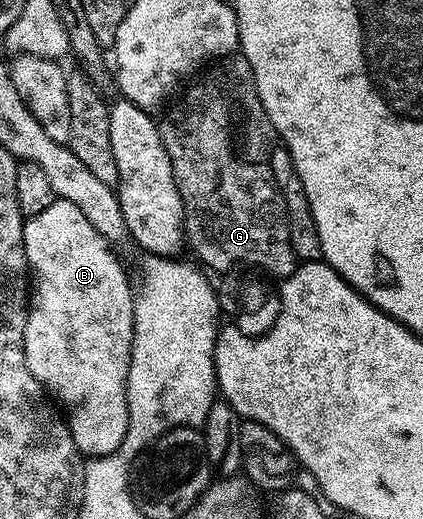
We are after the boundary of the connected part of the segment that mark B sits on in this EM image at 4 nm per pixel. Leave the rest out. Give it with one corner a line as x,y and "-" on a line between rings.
63,198
57,199
44,212
31,214
25,219
26,227
24,228
24,252
26,253
26,265
28,267
29,277
32,279
32,301
29,303
26,312
26,327
24,328
24,360
28,364
28,372
36,376
36,380
50,395
51,399
60,403
64,411
64,417
70,423
72,440
76,440
76,448
87,459
103,458
116,448
124,440
128,432
128,400
126,399
126,381
128,380
128,368
130,367
130,357
132,356
132,336
134,335
134,296
135,291
132,289
132,282
126,279
126,270
122,267
120,259
114,255
115,247
88,224
88,216

